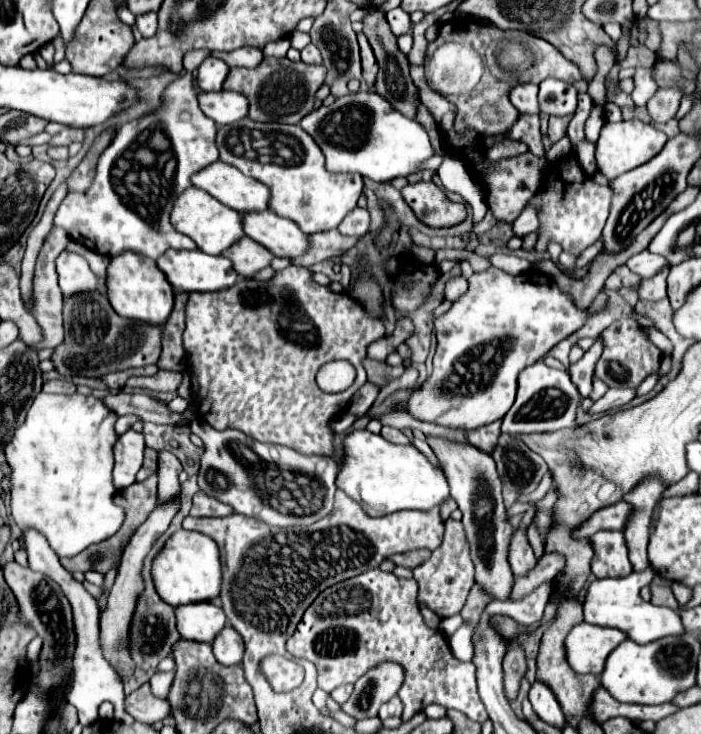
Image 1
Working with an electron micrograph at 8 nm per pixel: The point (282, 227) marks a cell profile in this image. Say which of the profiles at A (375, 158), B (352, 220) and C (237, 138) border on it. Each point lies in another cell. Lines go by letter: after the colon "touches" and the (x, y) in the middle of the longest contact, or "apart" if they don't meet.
A: apart
B: apart
C: touches (289, 219)

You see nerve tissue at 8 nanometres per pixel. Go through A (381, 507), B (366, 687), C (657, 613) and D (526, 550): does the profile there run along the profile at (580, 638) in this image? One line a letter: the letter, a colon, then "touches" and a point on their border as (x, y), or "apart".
A: apart
B: apart
C: touches (607, 626)
D: apart

